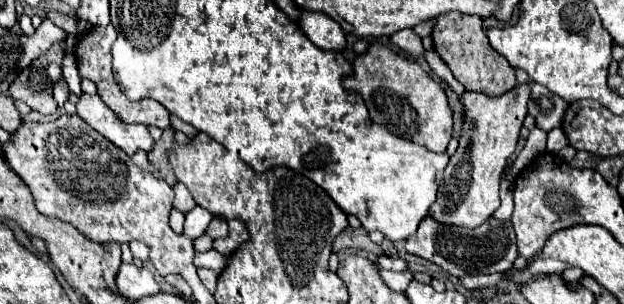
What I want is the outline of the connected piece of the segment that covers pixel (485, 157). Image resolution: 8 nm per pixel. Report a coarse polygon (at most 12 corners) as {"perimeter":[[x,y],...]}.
{"perimeter":[[529,83],[461,97],[465,123],[429,207],[475,229],[499,179],[527,115]]}

